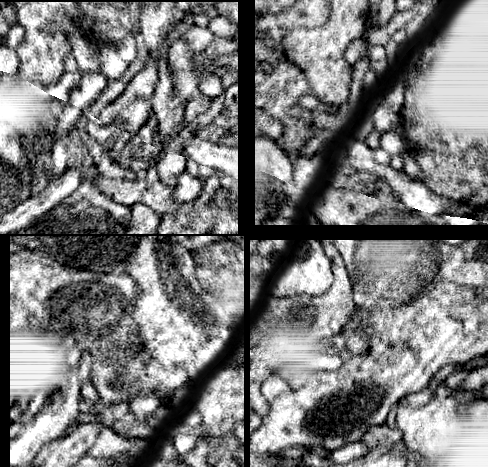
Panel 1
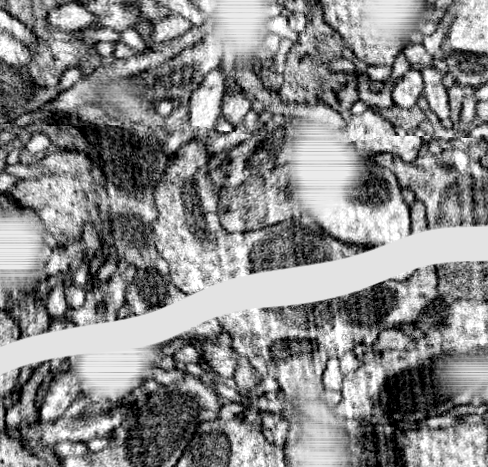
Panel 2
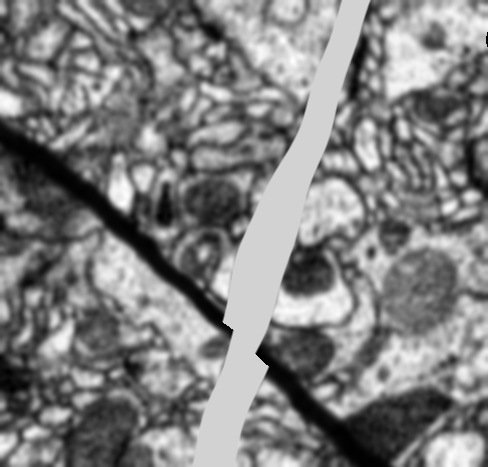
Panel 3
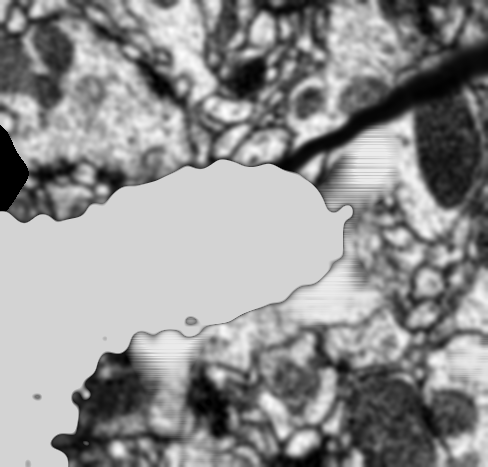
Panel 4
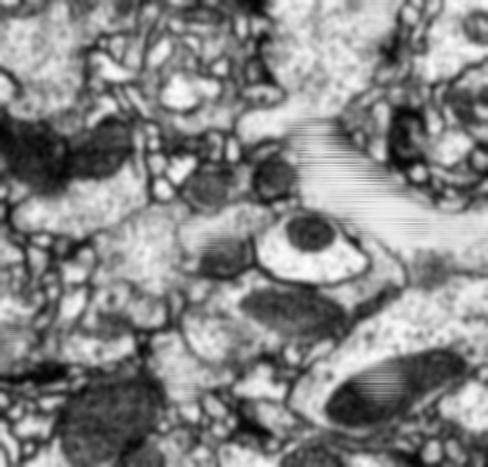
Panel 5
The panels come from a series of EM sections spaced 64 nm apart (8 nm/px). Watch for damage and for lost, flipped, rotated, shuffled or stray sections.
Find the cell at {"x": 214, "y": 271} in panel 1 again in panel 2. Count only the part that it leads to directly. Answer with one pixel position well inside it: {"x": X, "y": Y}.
{"x": 286, "y": 193}

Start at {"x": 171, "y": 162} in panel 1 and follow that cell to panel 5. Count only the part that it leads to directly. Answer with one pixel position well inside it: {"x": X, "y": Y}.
{"x": 183, "y": 164}

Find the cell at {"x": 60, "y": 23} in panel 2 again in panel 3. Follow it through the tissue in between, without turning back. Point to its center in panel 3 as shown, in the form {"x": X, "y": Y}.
{"x": 16, "y": 105}

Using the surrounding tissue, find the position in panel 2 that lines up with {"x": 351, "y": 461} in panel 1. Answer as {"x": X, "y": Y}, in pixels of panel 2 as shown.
{"x": 428, "y": 432}

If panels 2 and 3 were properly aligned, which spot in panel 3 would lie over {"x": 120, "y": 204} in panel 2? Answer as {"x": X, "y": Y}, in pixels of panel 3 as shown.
{"x": 64, "y": 257}

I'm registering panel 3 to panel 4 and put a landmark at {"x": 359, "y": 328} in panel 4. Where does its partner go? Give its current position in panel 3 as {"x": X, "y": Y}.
{"x": 172, "y": 364}

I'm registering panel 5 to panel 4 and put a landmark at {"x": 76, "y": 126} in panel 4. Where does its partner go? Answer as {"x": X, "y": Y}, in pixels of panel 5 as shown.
{"x": 305, "y": 0}

